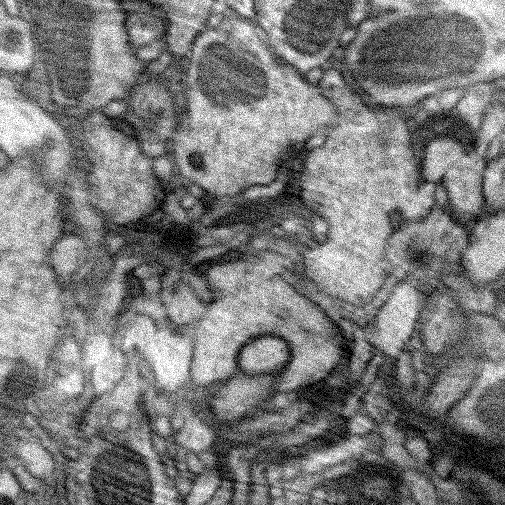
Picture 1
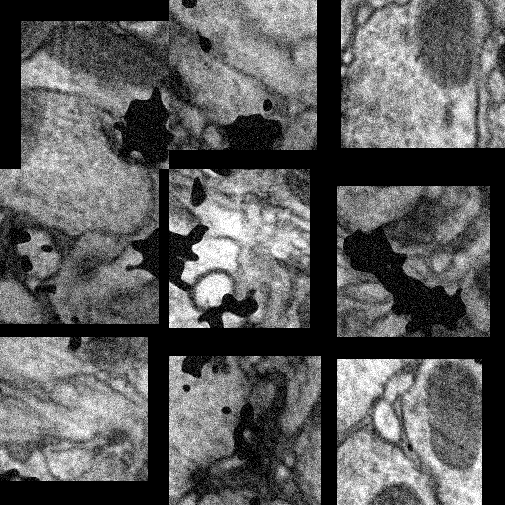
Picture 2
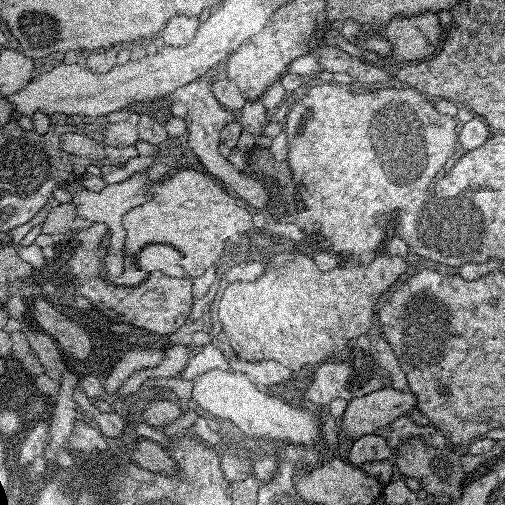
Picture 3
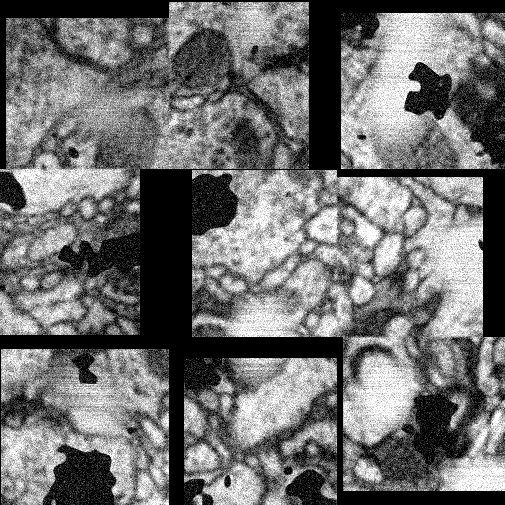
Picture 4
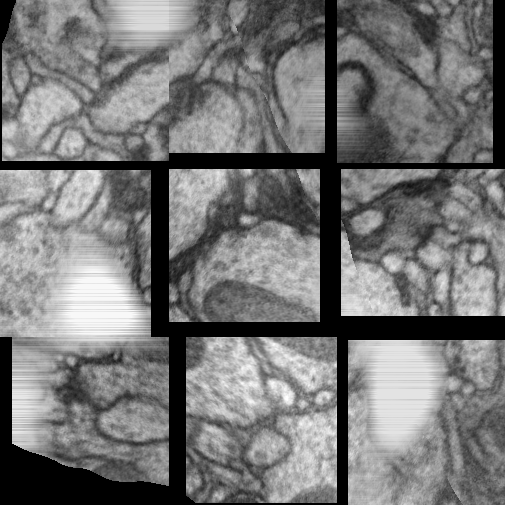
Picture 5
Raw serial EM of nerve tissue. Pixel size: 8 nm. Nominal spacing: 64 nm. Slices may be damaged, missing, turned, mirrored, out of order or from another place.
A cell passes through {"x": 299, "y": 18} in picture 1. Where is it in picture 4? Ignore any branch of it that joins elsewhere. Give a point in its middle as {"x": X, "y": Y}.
{"x": 189, "y": 45}

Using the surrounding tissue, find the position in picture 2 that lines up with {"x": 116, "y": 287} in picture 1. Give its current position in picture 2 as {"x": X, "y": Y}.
{"x": 14, "y": 435}

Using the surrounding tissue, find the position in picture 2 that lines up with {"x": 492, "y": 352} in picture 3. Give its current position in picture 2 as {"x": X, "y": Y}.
{"x": 395, "y": 85}

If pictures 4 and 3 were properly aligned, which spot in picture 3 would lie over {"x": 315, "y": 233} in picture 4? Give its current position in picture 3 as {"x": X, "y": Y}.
{"x": 410, "y": 406}

